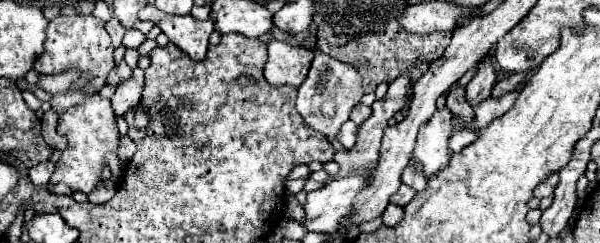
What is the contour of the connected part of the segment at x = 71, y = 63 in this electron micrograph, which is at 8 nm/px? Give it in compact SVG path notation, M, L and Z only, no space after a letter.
M57 16L53 22L49 22L47 28L47 40L45 40L45 52L37 56L35 60L35 70L39 74L63 74L67 70L79 70L81 74L89 76L89 82L79 88L79 90L67 90L53 94L51 98L51 108L57 114L67 112L71 106L83 102L85 98L101 92L101 88L107 84L107 76L113 70L113 44L109 40L109 34L103 26L103 22L95 16Z

